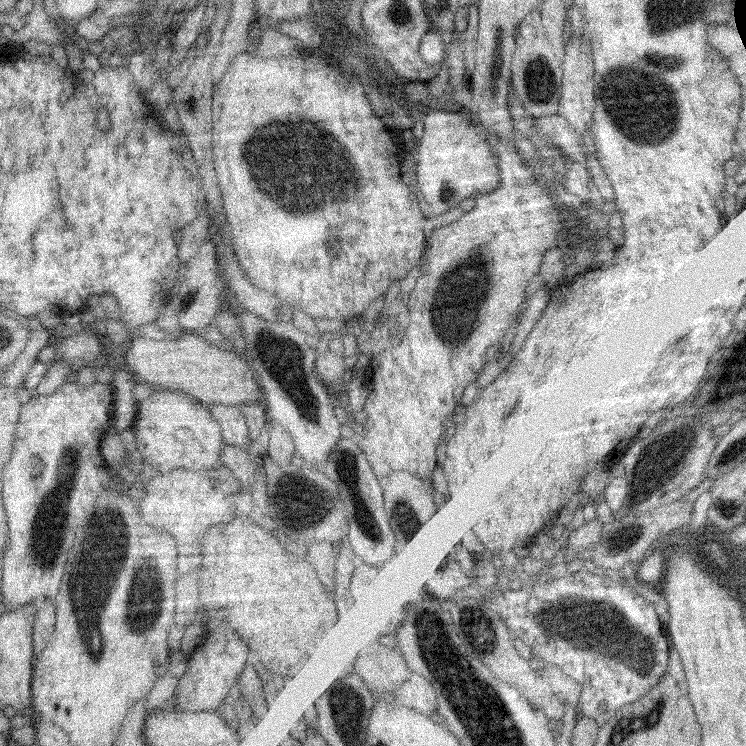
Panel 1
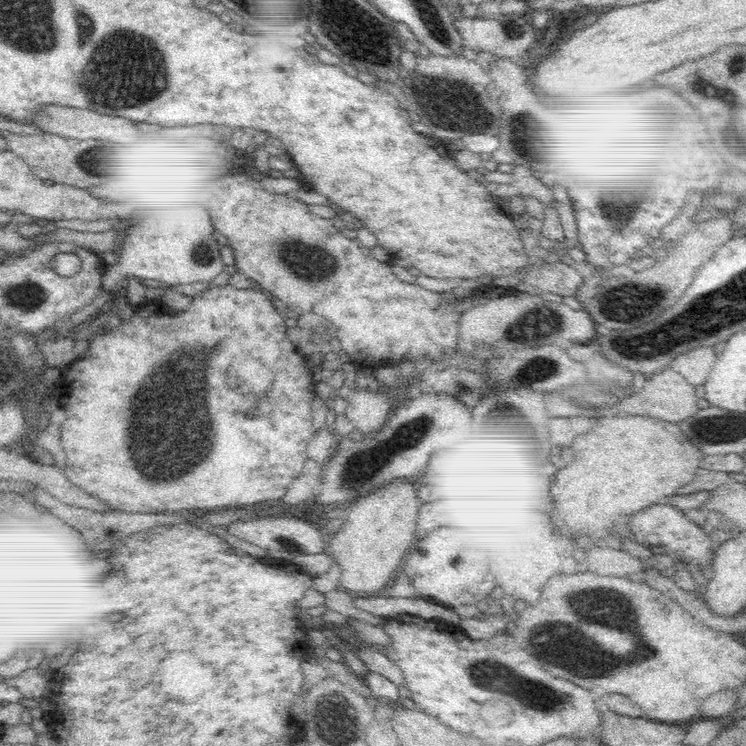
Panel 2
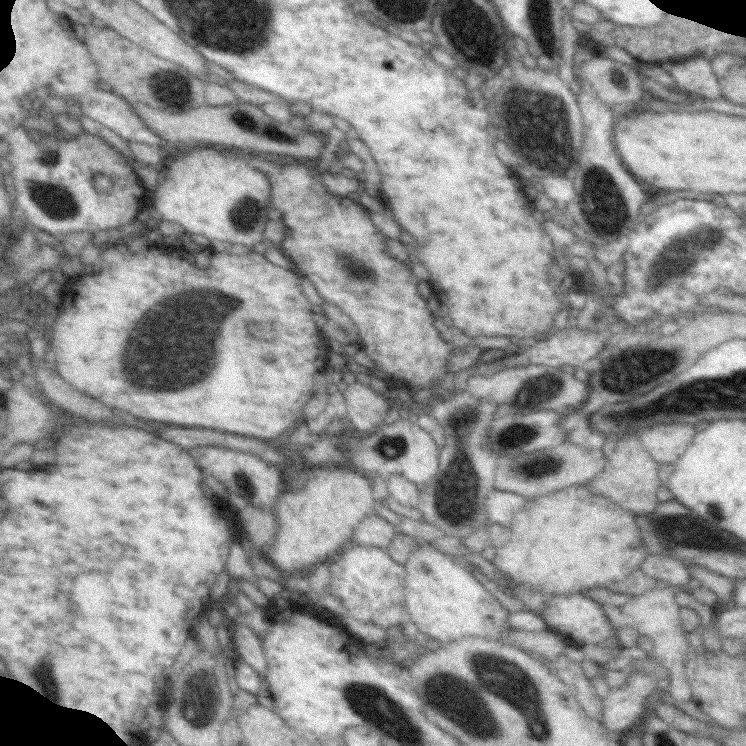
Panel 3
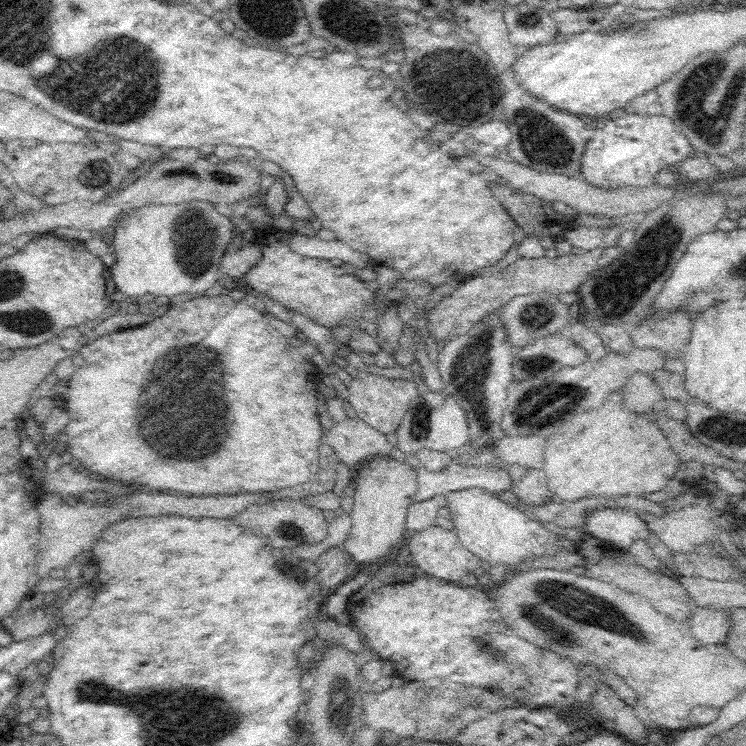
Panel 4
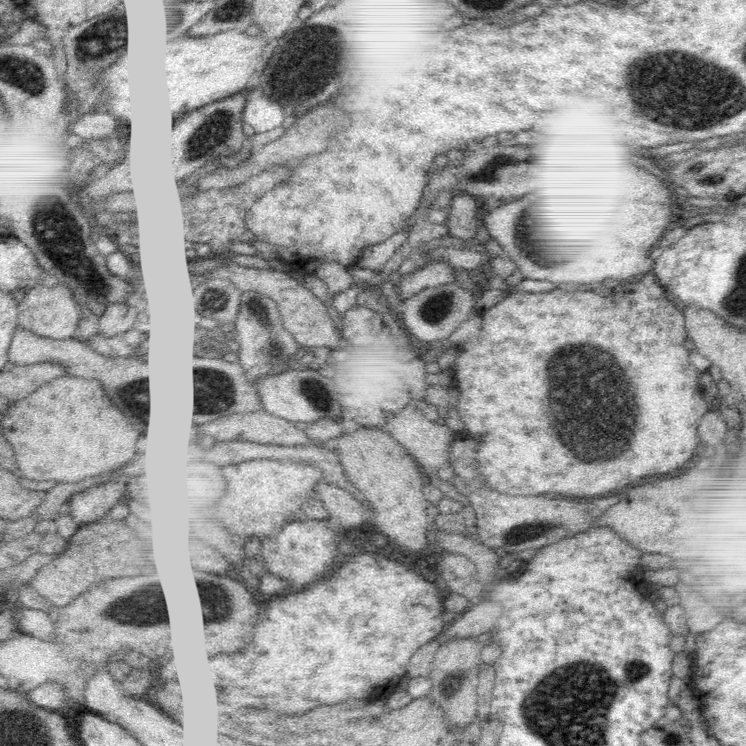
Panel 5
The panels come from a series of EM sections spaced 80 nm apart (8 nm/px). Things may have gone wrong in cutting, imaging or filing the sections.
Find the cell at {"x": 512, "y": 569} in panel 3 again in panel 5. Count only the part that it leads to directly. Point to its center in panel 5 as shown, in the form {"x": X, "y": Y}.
{"x": 62, "y": 435}

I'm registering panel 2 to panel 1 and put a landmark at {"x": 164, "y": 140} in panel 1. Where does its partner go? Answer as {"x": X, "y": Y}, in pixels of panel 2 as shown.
{"x": 139, "y": 558}

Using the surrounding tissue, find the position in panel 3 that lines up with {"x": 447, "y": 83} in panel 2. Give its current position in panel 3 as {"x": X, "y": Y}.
{"x": 541, "y": 108}

